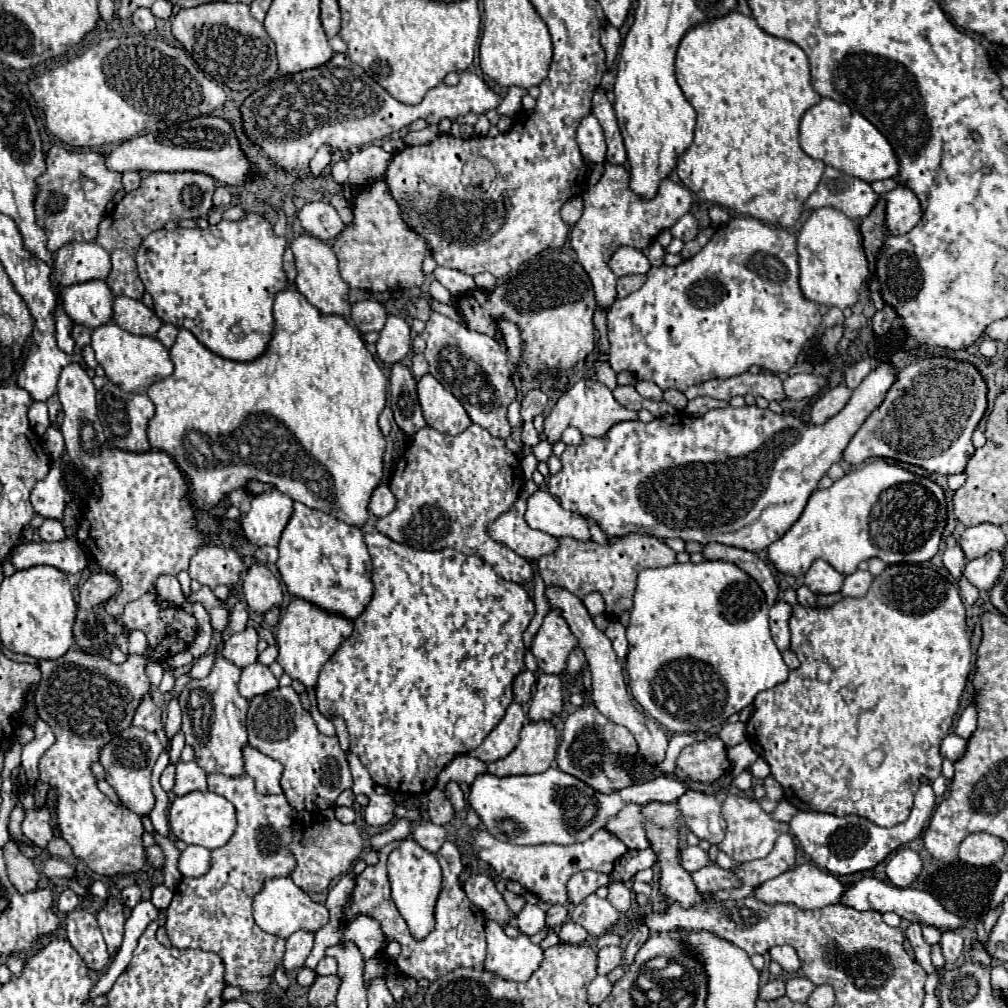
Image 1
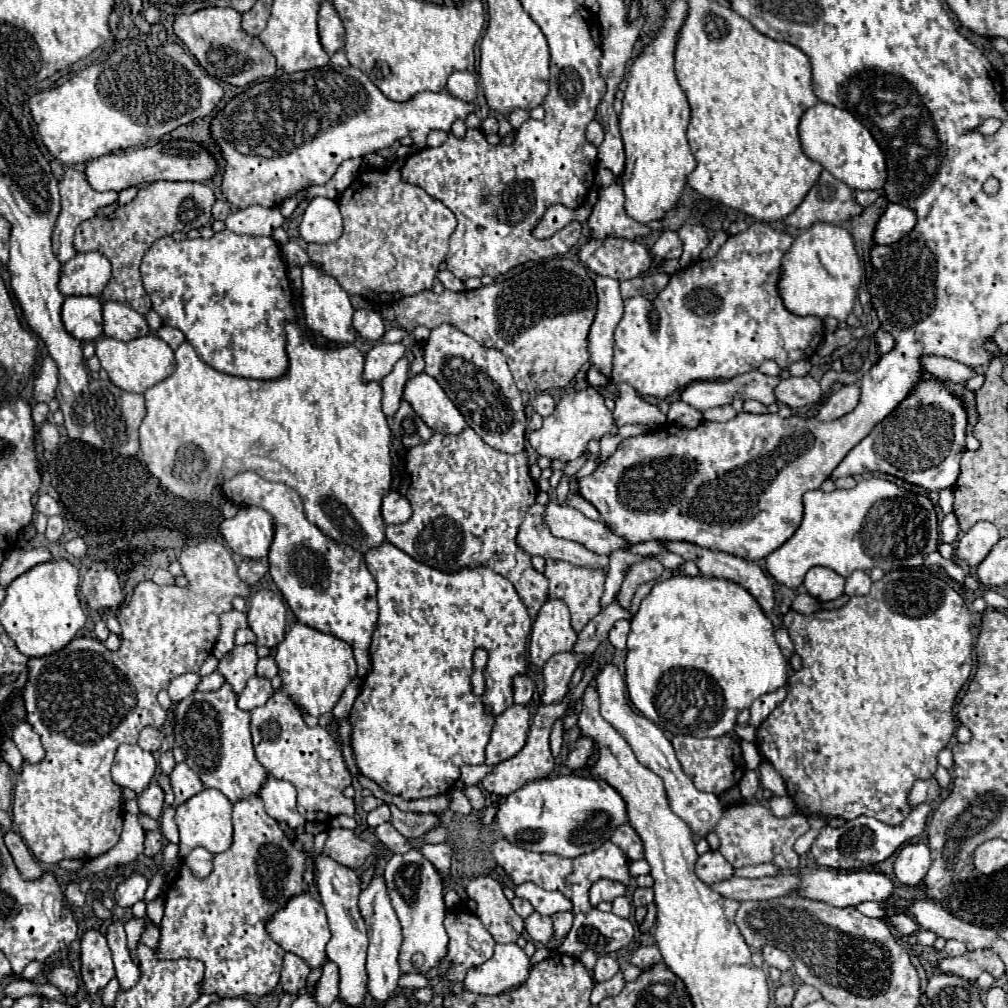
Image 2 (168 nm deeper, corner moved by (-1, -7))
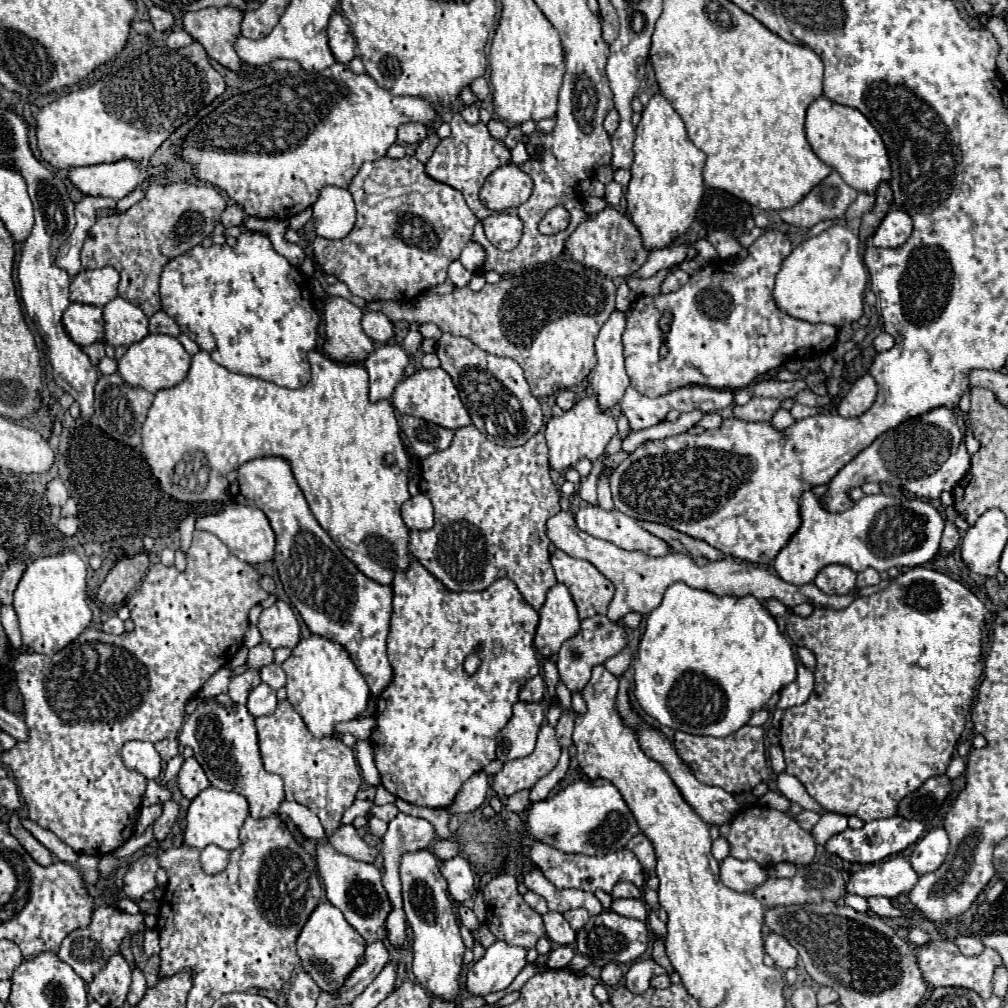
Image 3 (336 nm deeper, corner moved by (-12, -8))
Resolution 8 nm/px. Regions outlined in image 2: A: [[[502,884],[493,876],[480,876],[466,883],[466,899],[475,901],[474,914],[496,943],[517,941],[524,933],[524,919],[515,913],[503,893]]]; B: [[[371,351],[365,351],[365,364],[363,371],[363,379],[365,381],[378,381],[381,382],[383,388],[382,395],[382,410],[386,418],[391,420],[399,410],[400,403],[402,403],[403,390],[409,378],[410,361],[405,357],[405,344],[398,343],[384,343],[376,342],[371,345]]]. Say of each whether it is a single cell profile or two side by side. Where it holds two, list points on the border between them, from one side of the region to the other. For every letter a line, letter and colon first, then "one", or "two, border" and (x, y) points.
A: one
B: two, border (404, 358), (402, 357), (379, 381)

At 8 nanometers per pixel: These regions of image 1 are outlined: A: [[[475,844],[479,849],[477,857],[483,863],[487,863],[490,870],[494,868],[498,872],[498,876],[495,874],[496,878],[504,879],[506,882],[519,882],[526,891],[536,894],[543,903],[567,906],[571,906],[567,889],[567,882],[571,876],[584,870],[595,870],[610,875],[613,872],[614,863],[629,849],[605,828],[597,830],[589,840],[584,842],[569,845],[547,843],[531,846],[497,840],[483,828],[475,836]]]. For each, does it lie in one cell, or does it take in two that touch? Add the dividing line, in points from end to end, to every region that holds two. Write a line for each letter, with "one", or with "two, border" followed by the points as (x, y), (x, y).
A: one

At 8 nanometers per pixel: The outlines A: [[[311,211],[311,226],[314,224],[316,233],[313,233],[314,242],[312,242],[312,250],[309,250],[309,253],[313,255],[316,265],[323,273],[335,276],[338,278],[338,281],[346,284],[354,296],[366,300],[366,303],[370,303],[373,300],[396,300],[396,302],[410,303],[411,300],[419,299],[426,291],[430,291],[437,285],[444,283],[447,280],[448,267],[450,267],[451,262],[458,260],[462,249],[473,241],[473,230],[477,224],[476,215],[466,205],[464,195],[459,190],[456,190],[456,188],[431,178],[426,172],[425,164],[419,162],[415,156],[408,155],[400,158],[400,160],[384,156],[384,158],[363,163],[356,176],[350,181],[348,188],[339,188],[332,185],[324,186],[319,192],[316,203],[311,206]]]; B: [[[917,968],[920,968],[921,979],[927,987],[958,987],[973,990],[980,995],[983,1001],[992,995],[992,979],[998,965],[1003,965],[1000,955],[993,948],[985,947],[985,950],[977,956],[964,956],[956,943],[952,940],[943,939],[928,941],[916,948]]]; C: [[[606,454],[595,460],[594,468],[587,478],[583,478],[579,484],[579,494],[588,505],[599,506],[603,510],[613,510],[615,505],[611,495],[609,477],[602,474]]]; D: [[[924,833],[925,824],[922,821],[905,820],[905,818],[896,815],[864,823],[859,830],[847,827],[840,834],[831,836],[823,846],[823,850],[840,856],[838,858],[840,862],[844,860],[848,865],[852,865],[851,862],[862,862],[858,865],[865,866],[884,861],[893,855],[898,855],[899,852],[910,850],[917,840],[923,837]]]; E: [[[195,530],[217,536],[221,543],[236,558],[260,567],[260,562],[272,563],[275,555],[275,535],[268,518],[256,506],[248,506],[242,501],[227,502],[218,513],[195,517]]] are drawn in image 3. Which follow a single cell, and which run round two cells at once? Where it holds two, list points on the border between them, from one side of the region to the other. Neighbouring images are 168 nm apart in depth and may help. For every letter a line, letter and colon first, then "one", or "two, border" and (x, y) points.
A: two, border (347, 188), (351, 193), (356, 213), (355, 222), (349, 232), (337, 239), (314, 236)
B: one
C: two, border (602, 474), (596, 485), (598, 505)
D: one
E: one

